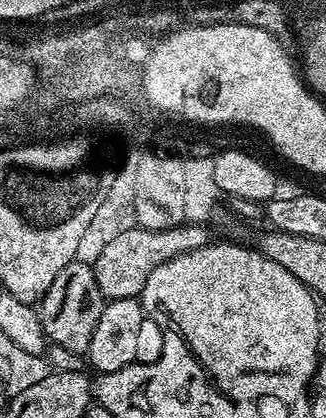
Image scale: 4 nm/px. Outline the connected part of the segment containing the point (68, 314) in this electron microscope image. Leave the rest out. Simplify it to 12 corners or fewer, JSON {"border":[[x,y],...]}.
{"border":[[91,264],[60,269],[40,300],[51,344],[85,356],[107,302]]}

